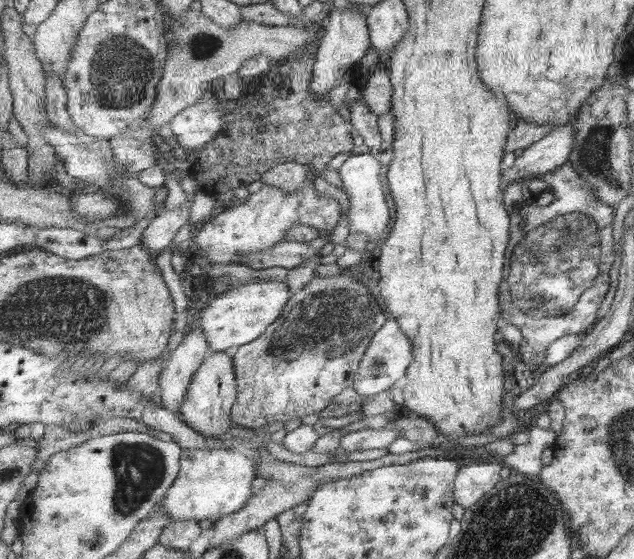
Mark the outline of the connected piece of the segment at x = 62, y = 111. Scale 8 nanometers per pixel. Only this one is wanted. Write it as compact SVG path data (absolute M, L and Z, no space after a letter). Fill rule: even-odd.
M46 73L45 92L47 92L46 110L47 117L57 127L65 129L67 133L75 133L77 124L67 109L68 92L61 75L49 75Z

